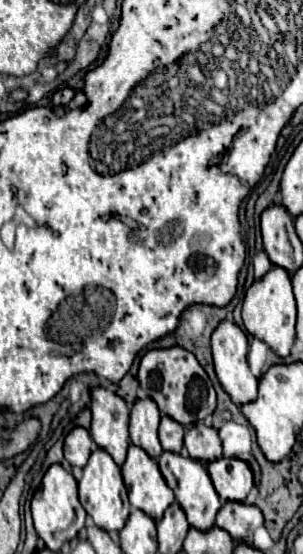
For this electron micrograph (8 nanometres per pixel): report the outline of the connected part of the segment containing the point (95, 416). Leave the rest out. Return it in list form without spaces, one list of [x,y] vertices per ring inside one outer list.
[[[94,386],[90,390],[90,436],[92,440],[104,448],[118,466],[124,464],[126,450],[130,444],[128,438],[128,406],[126,402],[112,390],[102,386]]]

